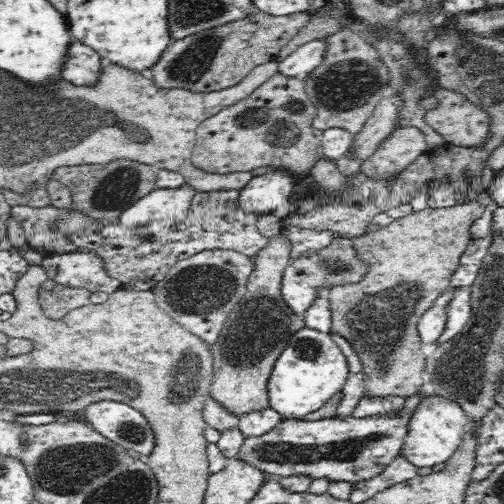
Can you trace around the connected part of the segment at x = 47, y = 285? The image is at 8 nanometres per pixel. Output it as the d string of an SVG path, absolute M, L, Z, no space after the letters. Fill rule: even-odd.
M50 278L38 287L40 308L50 319L64 318L68 312L87 305L90 297L91 292L84 288L60 285Z

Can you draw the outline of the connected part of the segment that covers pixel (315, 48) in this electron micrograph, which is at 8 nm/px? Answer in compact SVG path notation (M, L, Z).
M326 39L304 43L278 62L278 72L286 77L304 79L316 66L320 66L320 62L326 56L326 48L328 48Z

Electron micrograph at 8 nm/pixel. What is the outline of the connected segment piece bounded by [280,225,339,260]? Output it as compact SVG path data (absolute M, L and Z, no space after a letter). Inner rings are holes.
M292 225L283 226L281 236L285 236L291 242L291 258L297 259L312 251L327 248L339 234L328 230L304 229Z

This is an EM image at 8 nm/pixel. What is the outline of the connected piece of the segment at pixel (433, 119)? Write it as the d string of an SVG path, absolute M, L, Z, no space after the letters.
M436 86L430 94L434 95L437 105L425 112L424 118L431 130L440 133L446 144L465 146L466 148L482 148L490 136L490 117L472 101L464 98L462 93Z

